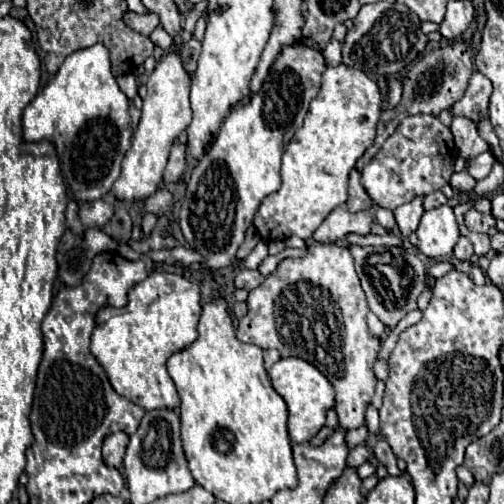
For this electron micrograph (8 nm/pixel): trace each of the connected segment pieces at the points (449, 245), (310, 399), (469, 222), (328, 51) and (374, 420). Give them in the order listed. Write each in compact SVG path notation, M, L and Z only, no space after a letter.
M439 205L425 211L417 229L419 251L431 259L441 259L453 253L459 239L459 225L449 205Z
M287 357L287 359L279 359L271 369L269 369L269 379L273 383L273 389L283 397L283 401L287 403L287 411L289 411L289 421L287 421L287 429L289 429L289 439L293 443L307 443L309 439L313 439L319 429L325 425L325 415L331 407L335 407L335 391L331 387L331 383L307 361L297 359L297 357Z
M469 209L465 213L465 225L467 225L469 231L487 233L495 225L495 217L493 215L487 215L487 213L479 213L477 209Z
M331 39L329 45L323 49L323 57L325 57L327 65L333 65L333 67L339 65L341 63L341 43Z
M369 405L366 411L366 426L370 433L377 433L380 427L380 419L378 410Z

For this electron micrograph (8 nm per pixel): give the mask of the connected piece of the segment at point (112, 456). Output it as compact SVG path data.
M121 431L119 433L111 433L109 437L105 437L105 441L103 441L103 461L109 467L121 469L127 443L129 443L129 435L125 435Z

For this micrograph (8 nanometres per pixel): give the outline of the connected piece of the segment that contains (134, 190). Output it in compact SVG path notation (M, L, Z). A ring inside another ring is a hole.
M175 49L165 53L157 63L155 71L147 79L147 97L143 99L141 119L133 133L133 141L129 151L121 163L121 175L113 183L111 195L121 201L145 201L145 197L159 191L163 181L163 171L167 165L169 149L177 135L185 131L191 123L191 107L189 107L189 83L191 77L183 67L181 57Z

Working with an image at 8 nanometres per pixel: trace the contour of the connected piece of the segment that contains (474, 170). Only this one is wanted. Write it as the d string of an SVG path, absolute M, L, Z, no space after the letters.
M485 151L485 153L481 153L481 155L477 155L475 159L469 161L467 171L469 171L471 177L475 177L475 179L483 179L483 177L489 175L493 163L495 163L495 157L493 157L489 151Z

